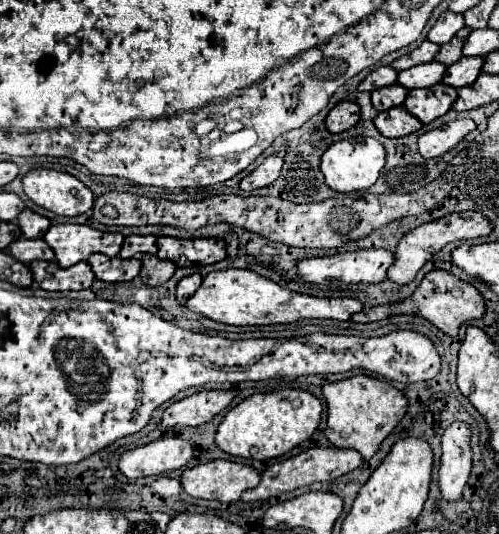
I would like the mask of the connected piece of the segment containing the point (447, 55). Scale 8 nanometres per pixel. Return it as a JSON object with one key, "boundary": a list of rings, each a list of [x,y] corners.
{"boundary":[[[464,26],[450,42],[446,42],[444,46],[440,46],[440,50],[438,50],[438,54],[436,54],[436,60],[442,62],[444,66],[450,66],[450,64],[458,62],[458,60],[462,58],[462,46],[464,46],[464,42],[466,42],[466,38],[468,38],[470,32],[472,32],[472,30]]]}

